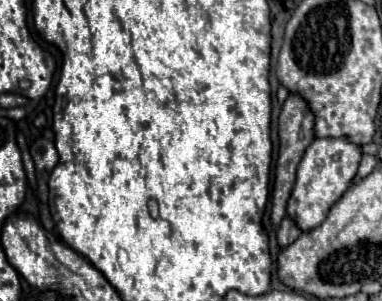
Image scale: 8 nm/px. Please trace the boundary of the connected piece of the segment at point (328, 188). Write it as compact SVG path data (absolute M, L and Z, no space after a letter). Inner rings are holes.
M317 138L307 146L297 166L297 182L287 204L287 216L299 226L301 232L313 230L325 220L329 208L341 198L341 194L349 188L351 178L357 174L359 160L359 146L351 144L347 138Z

